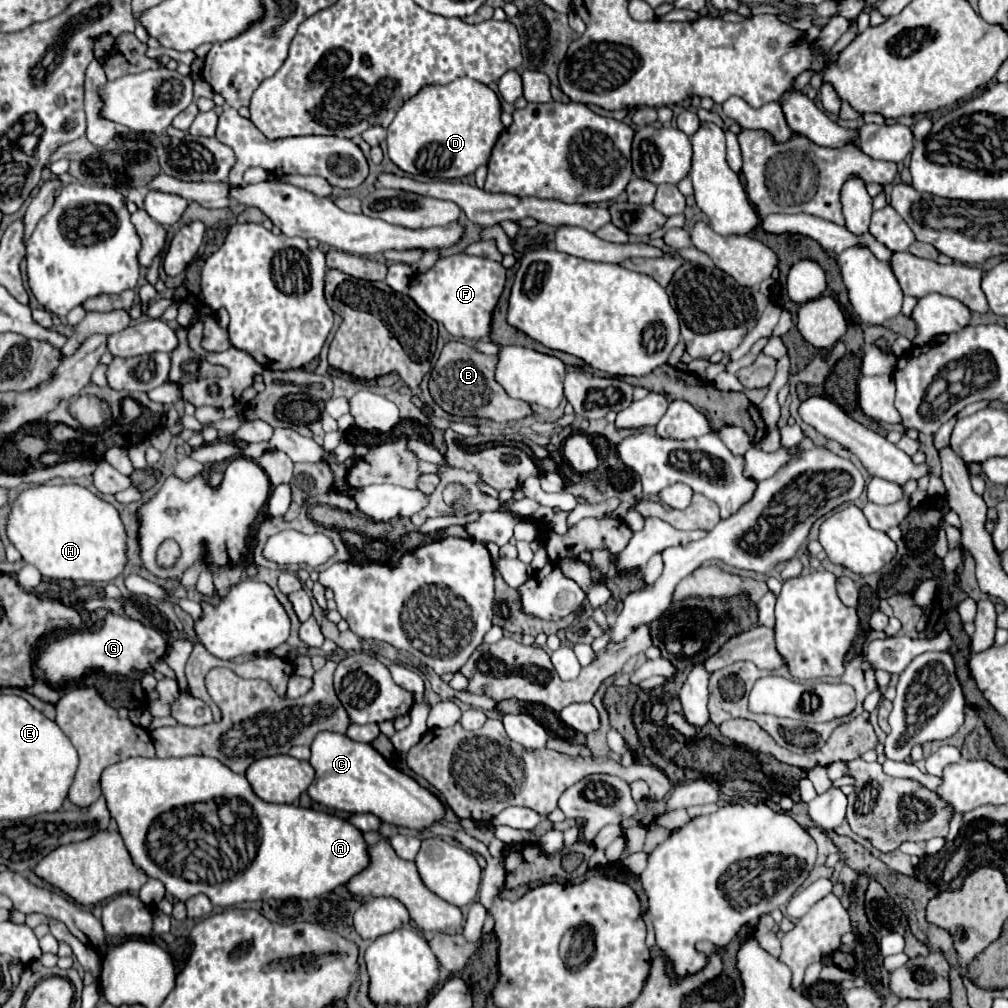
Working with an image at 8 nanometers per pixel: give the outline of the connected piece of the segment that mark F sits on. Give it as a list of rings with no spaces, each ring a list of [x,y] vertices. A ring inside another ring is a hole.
[[[453,254],[439,258],[431,270],[413,276],[409,296],[431,316],[443,324],[451,336],[481,340],[491,334],[491,316],[505,286],[505,268],[499,262],[479,256]]]

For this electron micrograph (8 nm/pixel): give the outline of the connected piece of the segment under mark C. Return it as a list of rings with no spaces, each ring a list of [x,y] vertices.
[[[319,732],[311,744],[309,762],[315,768],[315,780],[307,792],[315,802],[329,808],[351,814],[369,812],[387,824],[413,830],[427,830],[445,814],[441,802],[433,794],[429,794],[407,774],[393,768],[381,754],[373,750],[371,744],[353,742],[345,734]]]

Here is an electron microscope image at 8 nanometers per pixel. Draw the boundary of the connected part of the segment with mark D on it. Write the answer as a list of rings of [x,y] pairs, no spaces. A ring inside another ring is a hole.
[[[457,78],[451,84],[445,86],[427,86],[417,96],[407,100],[401,110],[397,112],[395,120],[387,128],[386,142],[388,155],[393,164],[397,164],[407,174],[423,174],[429,178],[463,178],[473,174],[481,164],[487,164],[491,150],[497,142],[497,136],[503,130],[503,124],[499,120],[501,116],[501,104],[497,94],[471,78]]]

